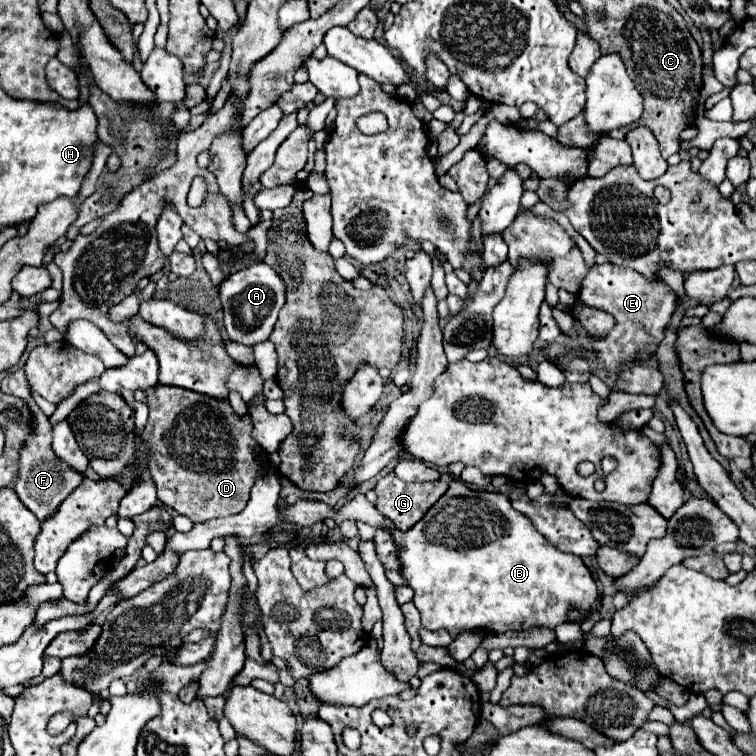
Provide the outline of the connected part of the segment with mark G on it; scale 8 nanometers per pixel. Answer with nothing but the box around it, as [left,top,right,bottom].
[374,473,448,531]

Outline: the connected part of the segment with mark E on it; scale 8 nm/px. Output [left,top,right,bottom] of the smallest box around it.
[578,263,676,373]

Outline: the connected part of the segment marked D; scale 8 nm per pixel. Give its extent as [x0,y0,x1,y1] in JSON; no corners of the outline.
[144,385,258,521]

